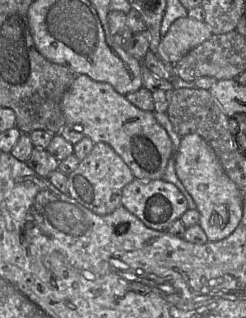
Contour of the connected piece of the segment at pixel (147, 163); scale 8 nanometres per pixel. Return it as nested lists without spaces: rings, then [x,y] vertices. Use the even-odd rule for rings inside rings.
[[[76,75],[61,100],[66,125],[80,130],[94,144],[107,143],[129,166],[135,178],[163,179],[175,150],[167,131],[152,112],[141,110],[119,94],[109,83],[98,82],[87,75]]]

